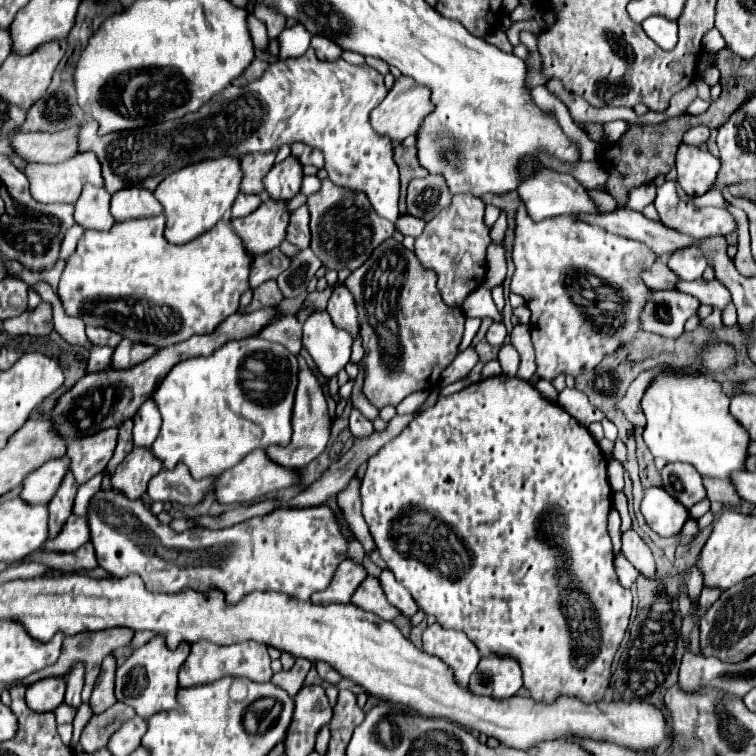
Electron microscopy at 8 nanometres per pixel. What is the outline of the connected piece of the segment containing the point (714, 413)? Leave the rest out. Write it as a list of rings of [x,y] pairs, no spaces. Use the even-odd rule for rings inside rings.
[[[661,374],[653,380],[653,384],[647,388],[641,406],[647,416],[647,426],[643,432],[643,440],[649,446],[653,456],[661,456],[667,462],[687,462],[697,468],[697,472],[705,478],[721,478],[731,482],[731,474],[745,470],[745,462],[749,458],[749,434],[737,420],[733,420],[733,414],[729,412],[729,400],[731,396],[723,392],[721,384],[705,374]]]

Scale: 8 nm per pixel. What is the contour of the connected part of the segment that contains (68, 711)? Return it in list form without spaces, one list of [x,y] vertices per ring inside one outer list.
[[[61,704],[59,708],[57,708],[57,724],[67,724],[69,720],[73,720],[75,718],[75,714],[77,714],[77,708],[69,708],[69,704]]]

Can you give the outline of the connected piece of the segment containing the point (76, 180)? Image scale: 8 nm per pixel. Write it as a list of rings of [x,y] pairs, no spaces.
[[[79,152],[77,156],[73,156],[61,164],[25,164],[23,172],[29,180],[29,190],[33,192],[33,198],[43,204],[75,202],[85,184],[103,186],[101,166],[97,164],[97,156],[93,152]]]

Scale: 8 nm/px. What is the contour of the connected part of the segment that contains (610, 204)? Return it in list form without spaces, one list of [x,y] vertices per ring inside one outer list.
[[[587,190],[587,192],[595,200],[595,204],[599,206],[599,210],[613,210],[613,208],[617,208],[617,202],[609,194],[605,194],[601,190]]]

